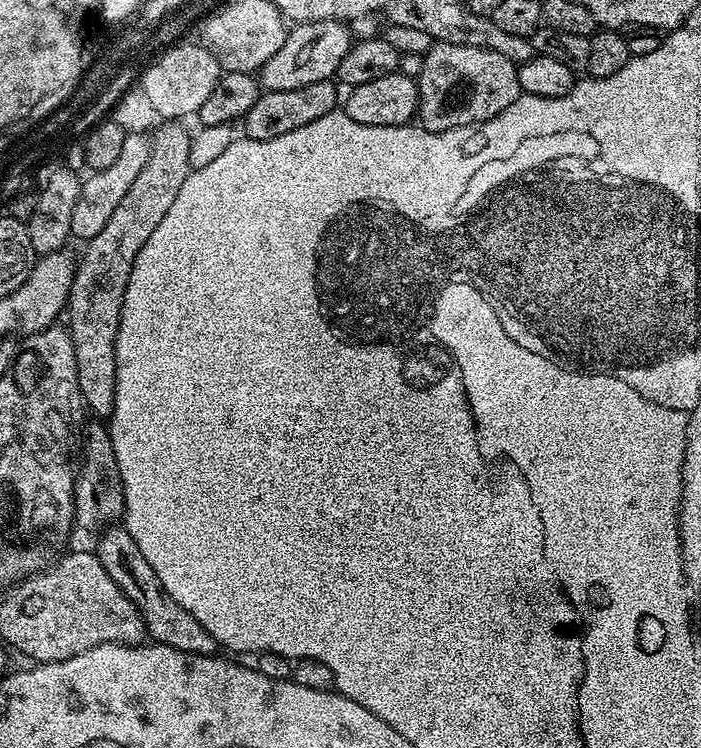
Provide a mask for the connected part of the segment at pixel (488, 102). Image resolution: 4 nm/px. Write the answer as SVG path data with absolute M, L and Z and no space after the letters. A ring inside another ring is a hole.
M436 42L419 62L420 76L416 80L420 91L418 124L428 132L487 124L522 94L517 65L489 48Z

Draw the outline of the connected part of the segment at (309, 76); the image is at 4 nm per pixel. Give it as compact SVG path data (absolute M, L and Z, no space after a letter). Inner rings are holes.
M315 20L297 23L278 49L258 73L258 83L266 92L274 90L298 90L298 86L310 86L310 82L332 80L338 70L338 62L346 58L346 50L354 43L353 33L347 23L339 20Z

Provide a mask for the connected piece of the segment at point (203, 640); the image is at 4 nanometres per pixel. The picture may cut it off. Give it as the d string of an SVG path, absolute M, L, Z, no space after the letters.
M109 526L99 533L100 541L94 545L96 557L106 566L106 574L118 582L120 589L134 602L134 606L142 614L144 619L144 631L157 644L174 646L174 650L182 650L186 654L198 654L210 656L217 651L218 645L214 637L208 633L206 626L182 610L170 594L166 594L166 586L158 582L158 574L154 574L152 567L140 556L138 546L130 538L130 534L120 526Z

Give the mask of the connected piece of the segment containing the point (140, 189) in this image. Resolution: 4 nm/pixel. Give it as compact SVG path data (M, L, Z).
M164 122L159 125L151 133L150 139L152 149L150 150L150 159L146 162L146 166L142 170L142 174L138 174L138 178L134 178L134 182L130 185L130 190L126 190L122 202L118 202L118 207L114 209L114 214L110 214L110 218L106 221L106 226L102 226L101 232L94 238L90 238L84 245L84 261L81 259L76 265L76 273L72 279L70 286L70 294L66 305L66 321L67 327L72 333L72 341L74 342L74 358L78 366L78 386L80 392L84 396L84 403L87 411L96 418L111 417L114 410L114 386L116 385L116 339L118 338L118 326L122 318L122 302L126 298L126 286L130 282L130 270L134 270L134 258L138 258L138 250L142 250L142 246L146 246L146 241L150 238L150 234L154 234L154 230L158 230L158 222L162 222L162 218L166 218L166 210L170 210L170 206L174 206L174 198L178 198L178 190L182 190L182 182L186 182L188 173L193 171L190 164L190 146L192 136L190 132L183 128L180 122Z

